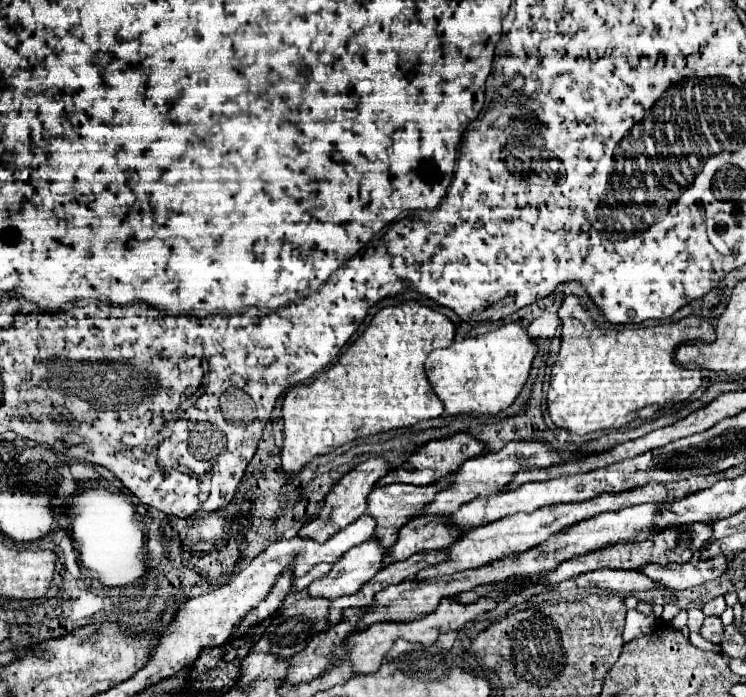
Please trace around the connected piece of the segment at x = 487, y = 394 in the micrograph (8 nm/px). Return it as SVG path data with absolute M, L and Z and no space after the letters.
M507 322L501 328L453 342L449 348L433 350L425 360L425 372L433 392L443 400L445 414L497 414L511 406L529 378L531 362L537 354L537 340L527 334L519 322Z

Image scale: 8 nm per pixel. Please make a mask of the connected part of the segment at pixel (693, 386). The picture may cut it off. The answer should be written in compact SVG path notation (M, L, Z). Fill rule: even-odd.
M575 294L565 296L561 308L561 350L557 362L551 370L551 382L547 392L549 402L549 416L557 428L565 428L573 434L585 436L597 430L609 428L623 428L625 424L641 418L647 412L639 412L645 408L657 408L667 402L683 402L701 386L701 370L689 370L675 362L677 346L691 342L691 340L705 340L711 342L715 338L715 326L709 318L703 316L687 316L671 324L657 324L649 328L625 330L623 334L613 334L611 328L603 328L589 316L589 310L581 306Z

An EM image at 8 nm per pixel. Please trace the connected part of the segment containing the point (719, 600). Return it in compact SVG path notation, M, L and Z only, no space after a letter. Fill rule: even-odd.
M717 596L717 598L709 600L709 602L703 606L703 614L705 614L705 616L721 616L725 608L727 608L727 604L725 604L723 596Z

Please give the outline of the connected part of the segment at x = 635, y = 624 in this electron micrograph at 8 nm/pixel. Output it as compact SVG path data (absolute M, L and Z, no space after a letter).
M629 610L627 612L627 618L625 618L623 640L625 642L631 642L635 638L647 636L647 634L651 634L655 630L655 626L657 626L657 620L653 616L643 616L637 610Z

